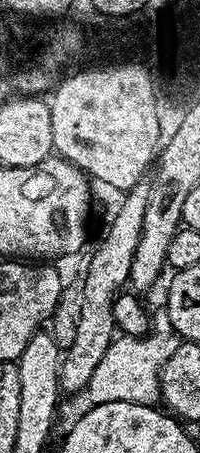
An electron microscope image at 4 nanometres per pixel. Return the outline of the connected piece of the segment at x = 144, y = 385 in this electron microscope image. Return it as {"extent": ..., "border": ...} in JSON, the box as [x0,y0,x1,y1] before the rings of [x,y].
{"extent":[88,305,182,406],"border":[[[158,305],[150,315],[150,329],[143,337],[115,336],[104,357],[92,373],[88,386],[90,401],[100,403],[140,403],[157,406],[162,395],[162,365],[172,357],[182,338],[175,331],[164,305]]]}

